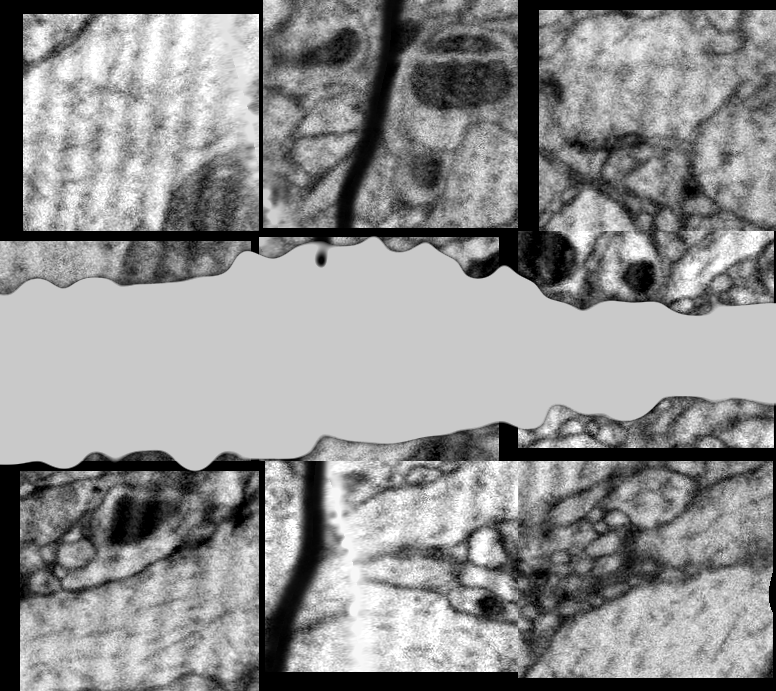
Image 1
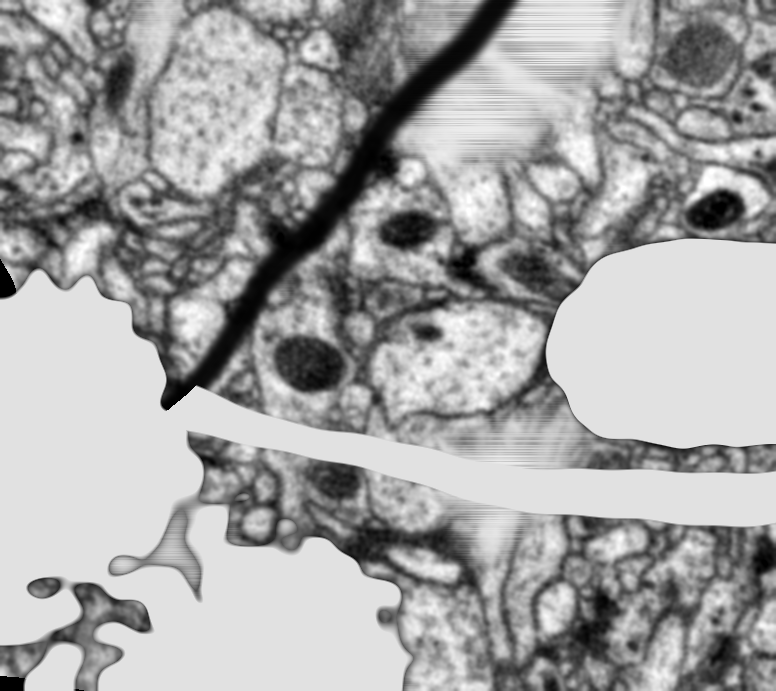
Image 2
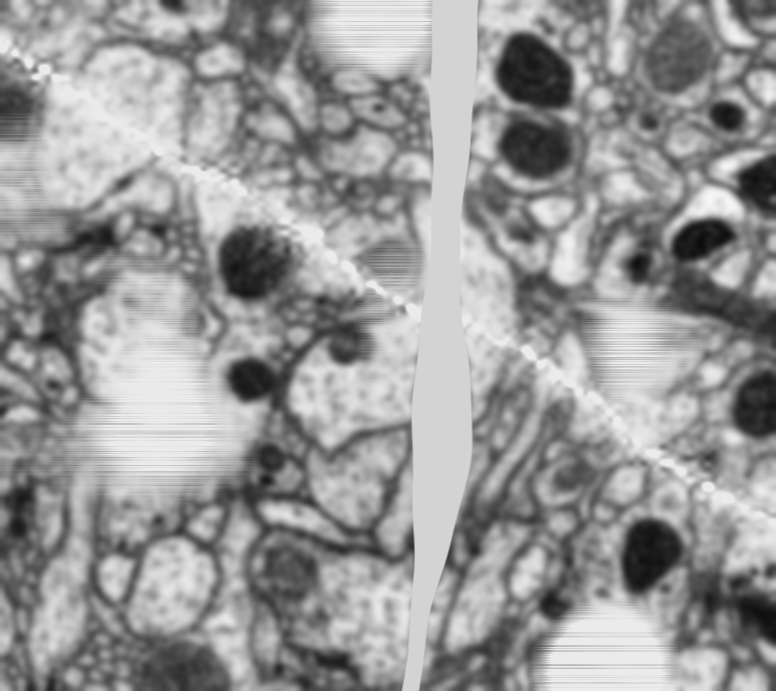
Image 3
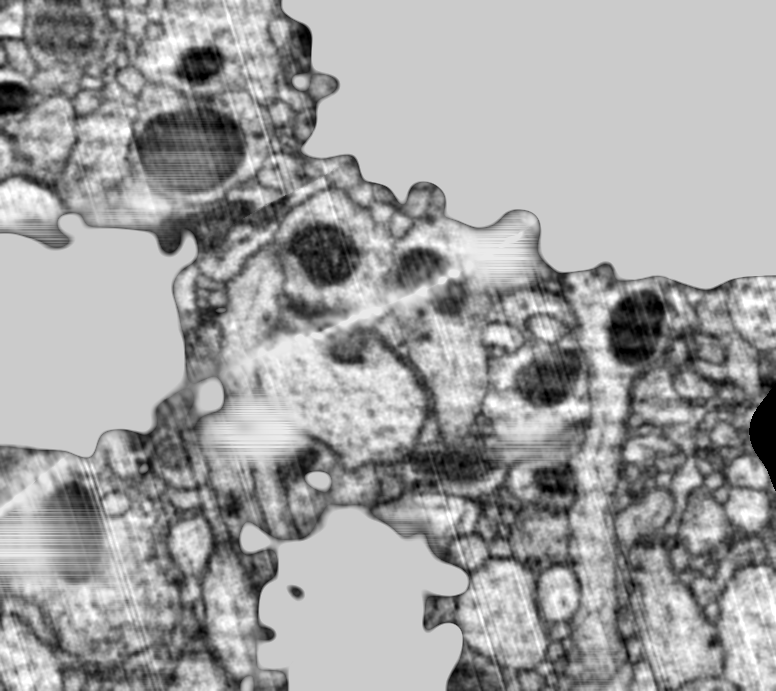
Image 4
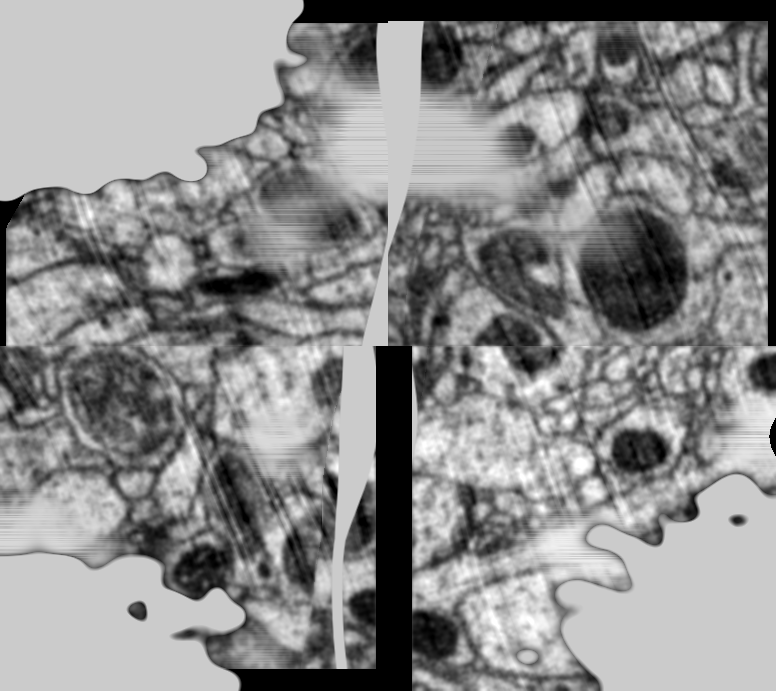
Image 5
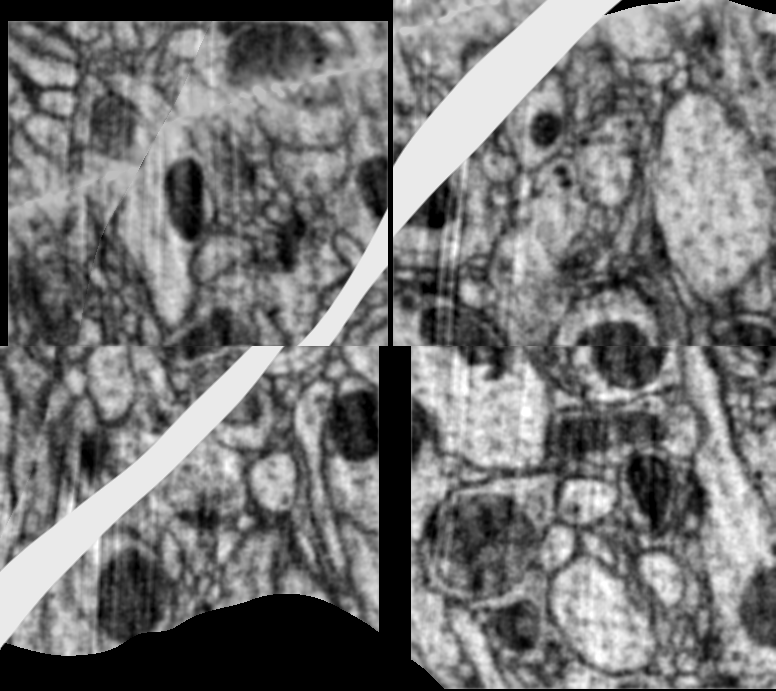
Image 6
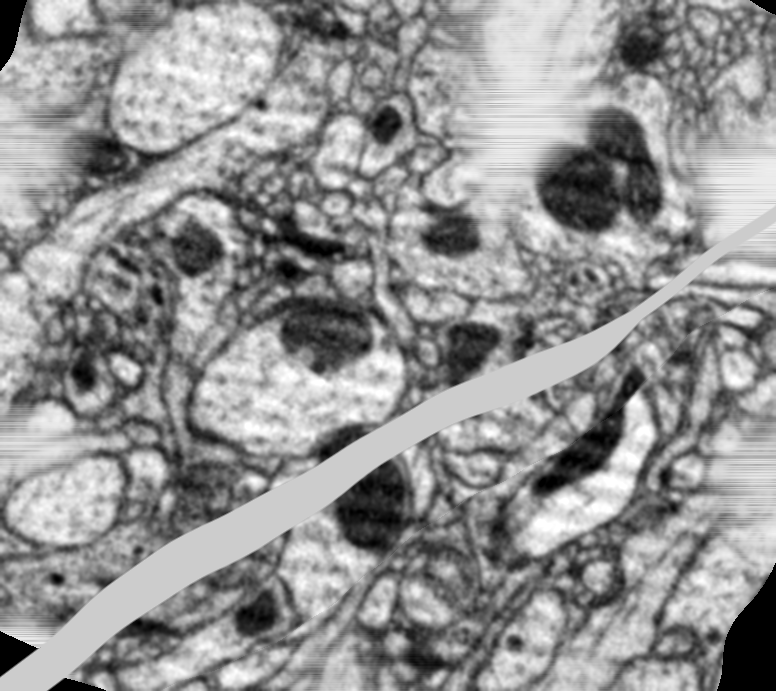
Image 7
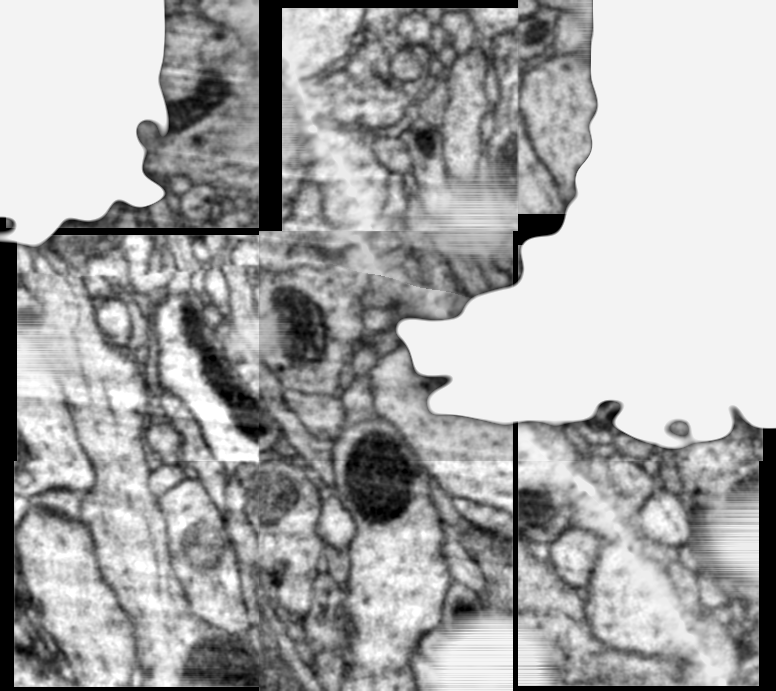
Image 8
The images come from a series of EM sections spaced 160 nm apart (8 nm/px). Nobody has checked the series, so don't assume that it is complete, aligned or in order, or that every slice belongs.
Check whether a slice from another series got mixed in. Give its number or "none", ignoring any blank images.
1

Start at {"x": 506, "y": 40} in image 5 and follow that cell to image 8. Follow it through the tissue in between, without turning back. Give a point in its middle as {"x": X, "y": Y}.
{"x": 114, "y": 317}

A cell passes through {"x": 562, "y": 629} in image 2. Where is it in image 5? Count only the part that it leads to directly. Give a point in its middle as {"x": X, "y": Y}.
{"x": 167, "y": 263}

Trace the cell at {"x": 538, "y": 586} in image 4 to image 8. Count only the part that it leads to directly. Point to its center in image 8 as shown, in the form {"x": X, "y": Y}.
{"x": 665, "y": 518}

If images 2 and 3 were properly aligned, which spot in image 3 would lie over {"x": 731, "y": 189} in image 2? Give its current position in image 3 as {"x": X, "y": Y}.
{"x": 725, "y": 201}

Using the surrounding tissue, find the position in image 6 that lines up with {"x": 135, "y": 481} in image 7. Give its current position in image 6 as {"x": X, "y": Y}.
{"x": 563, "y": 574}

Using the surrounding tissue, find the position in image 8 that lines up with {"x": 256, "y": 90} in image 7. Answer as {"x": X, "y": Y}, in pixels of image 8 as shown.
{"x": 523, "y": 121}

